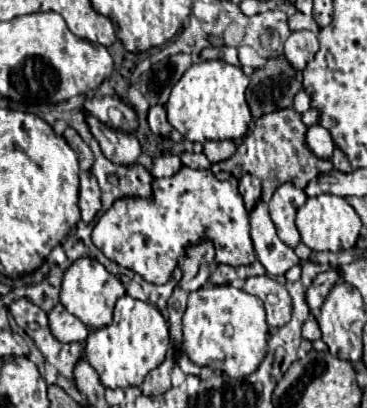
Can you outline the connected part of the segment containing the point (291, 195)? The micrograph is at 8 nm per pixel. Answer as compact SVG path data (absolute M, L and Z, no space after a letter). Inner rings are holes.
M289 183L281 185L275 191L273 199L269 201L269 215L277 227L277 235L289 247L297 247L301 241L295 227L295 215L305 201L307 201L307 193Z

